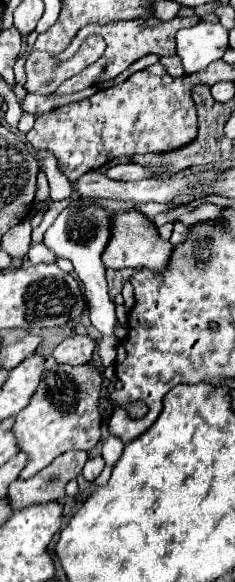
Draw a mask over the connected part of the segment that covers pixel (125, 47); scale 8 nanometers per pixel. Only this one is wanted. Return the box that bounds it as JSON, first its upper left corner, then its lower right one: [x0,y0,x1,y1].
[53,16,195,94]

